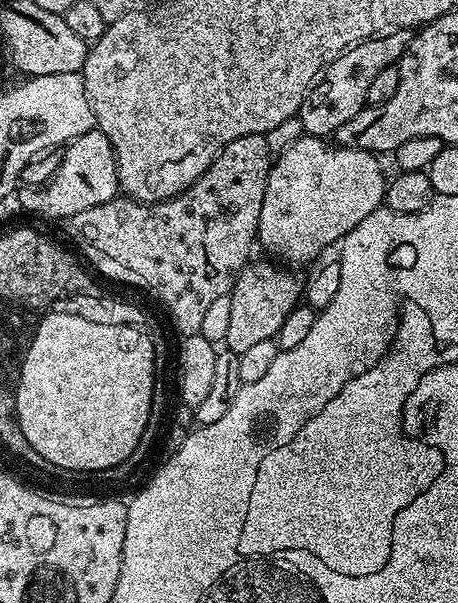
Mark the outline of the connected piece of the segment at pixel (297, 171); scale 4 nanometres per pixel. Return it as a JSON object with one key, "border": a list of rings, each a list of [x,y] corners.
{"border":[[[303,136],[296,144],[285,147],[273,159],[268,172],[264,204],[260,204],[257,245],[295,262],[290,263],[295,267],[305,262],[317,263],[333,242],[341,243],[342,237],[352,232],[364,216],[383,205],[388,174],[378,162],[377,154],[331,144],[324,138]]]}

